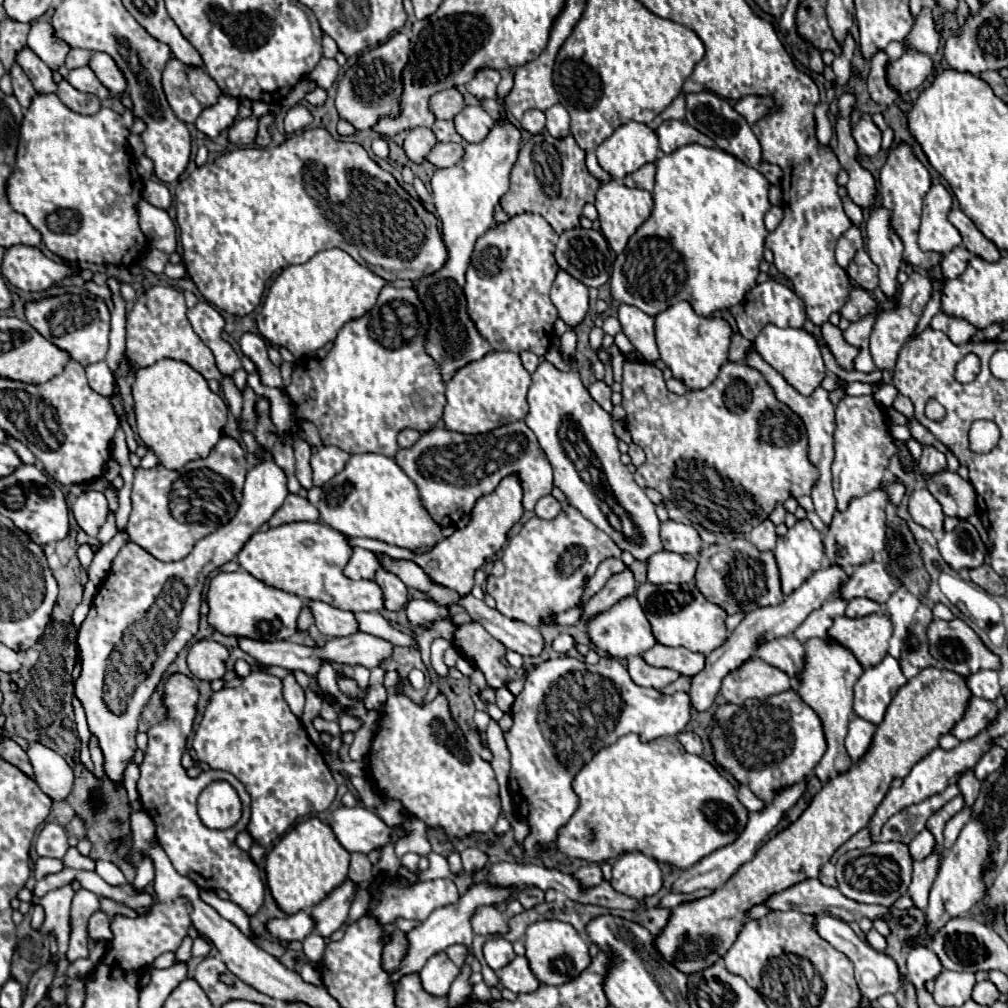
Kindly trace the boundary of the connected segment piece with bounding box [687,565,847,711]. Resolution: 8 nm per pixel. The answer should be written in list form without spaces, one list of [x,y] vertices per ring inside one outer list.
[[[829,565],[829,567],[813,573],[799,589],[795,589],[789,597],[785,597],[783,603],[779,603],[775,607],[761,607],[761,609],[745,615],[743,621],[737,625],[737,629],[733,633],[729,633],[729,639],[725,639],[725,643],[721,647],[713,649],[705,657],[703,671],[699,671],[697,675],[691,677],[691,689],[687,691],[689,701],[691,701],[691,707],[697,709],[697,711],[707,711],[713,705],[713,701],[715,701],[715,697],[719,693],[721,681],[723,681],[723,677],[727,673],[735,671],[737,667],[741,667],[741,663],[749,661],[755,655],[755,651],[757,651],[757,647],[761,643],[767,643],[769,639],[791,635],[805,621],[805,617],[811,611],[815,611],[817,607],[821,607],[821,603],[827,601],[845,581],[847,581],[845,571],[841,567]]]

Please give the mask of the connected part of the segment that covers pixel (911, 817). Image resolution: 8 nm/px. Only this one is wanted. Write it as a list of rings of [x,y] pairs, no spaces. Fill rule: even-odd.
[[[951,785],[943,793],[933,795],[931,799],[925,799],[923,803],[917,803],[913,807],[907,807],[905,811],[899,811],[881,829],[881,841],[911,843],[911,839],[925,829],[927,819],[937,809],[941,809],[945,805],[945,801],[951,801],[957,793],[959,793],[959,787],[957,785]]]

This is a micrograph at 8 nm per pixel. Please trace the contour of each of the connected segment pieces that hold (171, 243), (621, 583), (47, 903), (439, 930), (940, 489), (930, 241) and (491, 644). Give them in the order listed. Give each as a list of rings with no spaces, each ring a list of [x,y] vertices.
[[[139,201],[137,211],[139,211],[141,231],[149,239],[149,245],[159,251],[173,253],[177,249],[177,229],[167,211],[157,209],[147,201]]]
[[[625,567],[625,571],[613,575],[613,579],[609,579],[609,583],[605,583],[605,587],[589,599],[589,603],[585,605],[585,615],[583,615],[581,623],[585,625],[587,619],[591,619],[593,615],[609,609],[619,599],[623,599],[627,595],[633,595],[633,593],[635,593],[635,577],[633,577],[631,569]]]
[[[71,885],[59,887],[49,891],[45,897],[37,899],[33,897],[33,903],[43,905],[45,909],[45,923],[41,925],[43,933],[55,931],[57,935],[57,943],[59,943],[59,955],[67,953],[67,943],[69,943],[69,907],[71,907],[71,899],[73,899],[73,889]]]
[[[473,883],[465,895],[461,895],[461,899],[457,903],[451,903],[449,907],[439,907],[437,911],[433,911],[419,927],[415,927],[413,931],[407,933],[407,939],[409,939],[409,949],[407,949],[407,957],[403,959],[401,963],[401,969],[397,973],[393,973],[393,981],[399,981],[401,975],[405,973],[419,973],[425,965],[425,961],[439,953],[439,951],[445,951],[449,945],[455,945],[455,943],[465,943],[465,945],[471,945],[471,939],[473,939],[473,929],[471,929],[471,923],[469,919],[473,917],[473,911],[481,905],[499,905],[499,903],[505,903],[511,899],[515,887],[509,887],[509,891],[505,891],[505,887],[485,887],[485,883]]]
[[[941,471],[925,479],[925,487],[941,503],[947,517],[967,519],[977,511],[977,495],[969,481],[961,479],[957,473]]]
[[[933,185],[923,203],[923,217],[919,229],[919,247],[923,251],[949,253],[961,243],[959,231],[949,223],[949,211],[953,205],[951,193],[943,185]]]
[[[471,622],[455,627],[453,647],[485,675],[491,689],[501,689],[507,685],[507,667],[503,665],[505,647],[479,623]]]

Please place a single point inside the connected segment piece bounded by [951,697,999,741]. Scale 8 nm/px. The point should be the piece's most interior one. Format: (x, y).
(980, 711)

